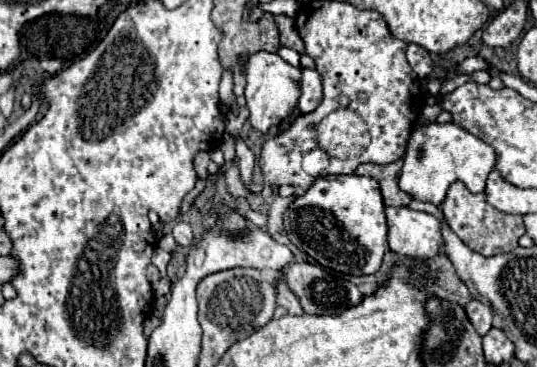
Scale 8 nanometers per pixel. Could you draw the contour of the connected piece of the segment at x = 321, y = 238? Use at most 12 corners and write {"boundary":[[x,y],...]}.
{"boundary":[[317,177],[285,211],[319,265],[371,275],[387,251],[379,183]]}

